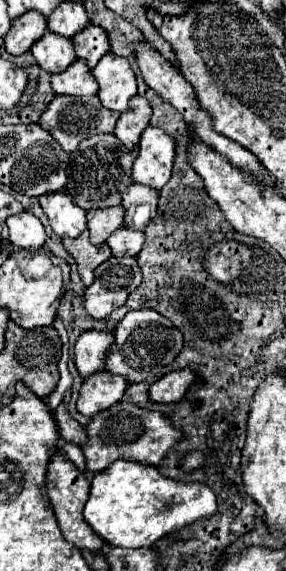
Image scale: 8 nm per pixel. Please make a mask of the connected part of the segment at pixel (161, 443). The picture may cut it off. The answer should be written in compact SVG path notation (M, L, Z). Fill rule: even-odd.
M117 402L111 408L95 414L85 426L89 442L83 446L89 472L101 472L115 460L131 460L141 464L159 464L167 452L181 442L183 432L157 410L147 410L131 402Z

